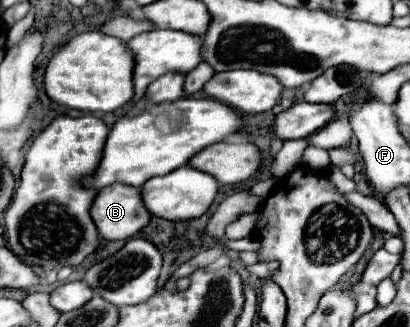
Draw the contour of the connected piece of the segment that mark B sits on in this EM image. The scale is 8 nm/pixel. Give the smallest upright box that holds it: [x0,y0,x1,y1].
[90,185,150,241]

